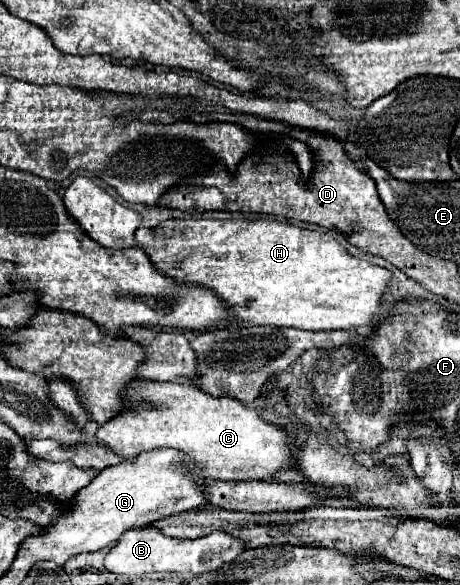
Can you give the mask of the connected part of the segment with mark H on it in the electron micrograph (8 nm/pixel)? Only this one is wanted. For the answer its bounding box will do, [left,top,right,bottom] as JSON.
[135,220,391,330]

